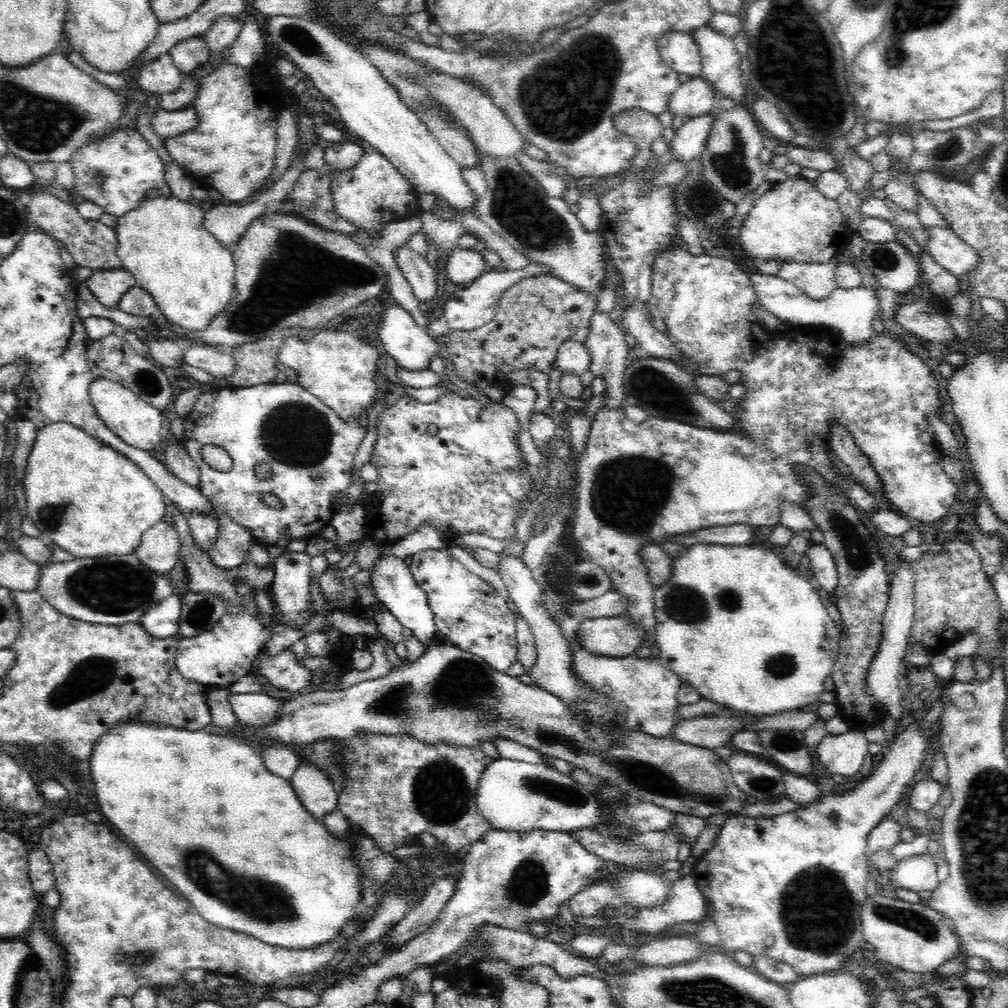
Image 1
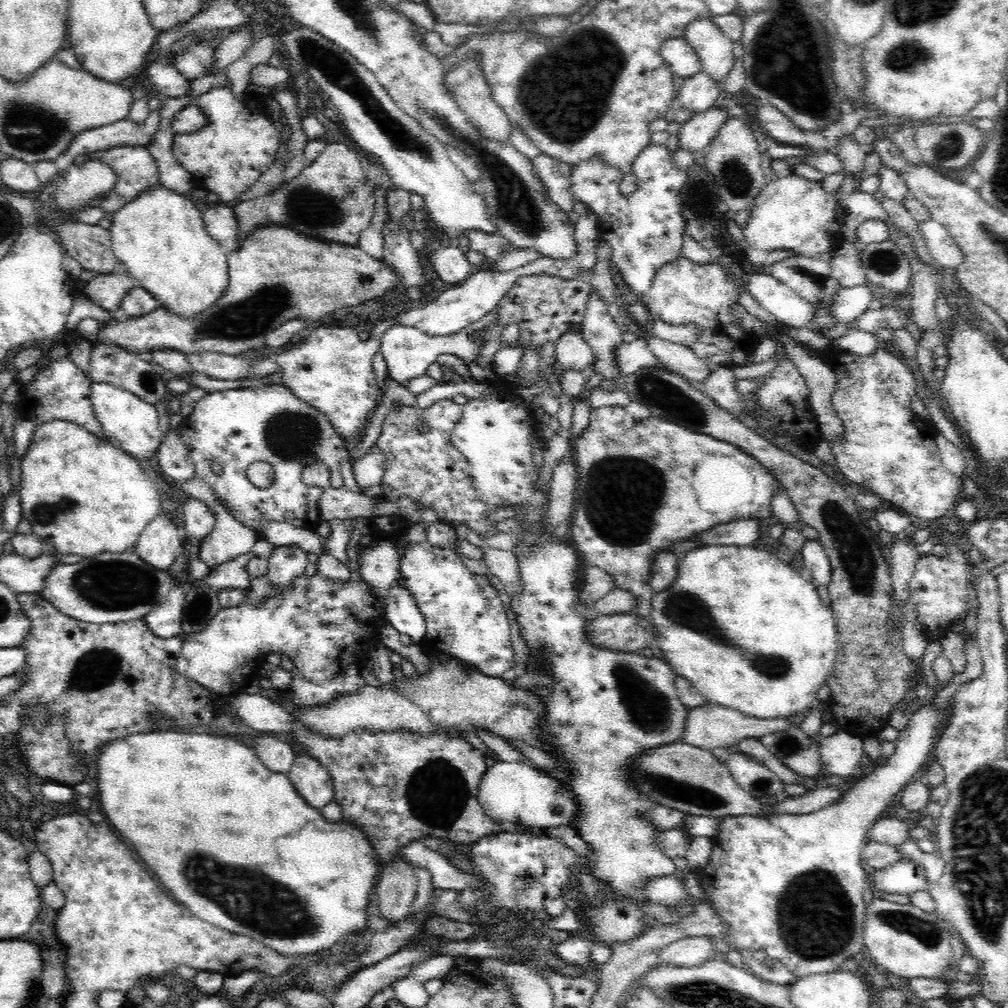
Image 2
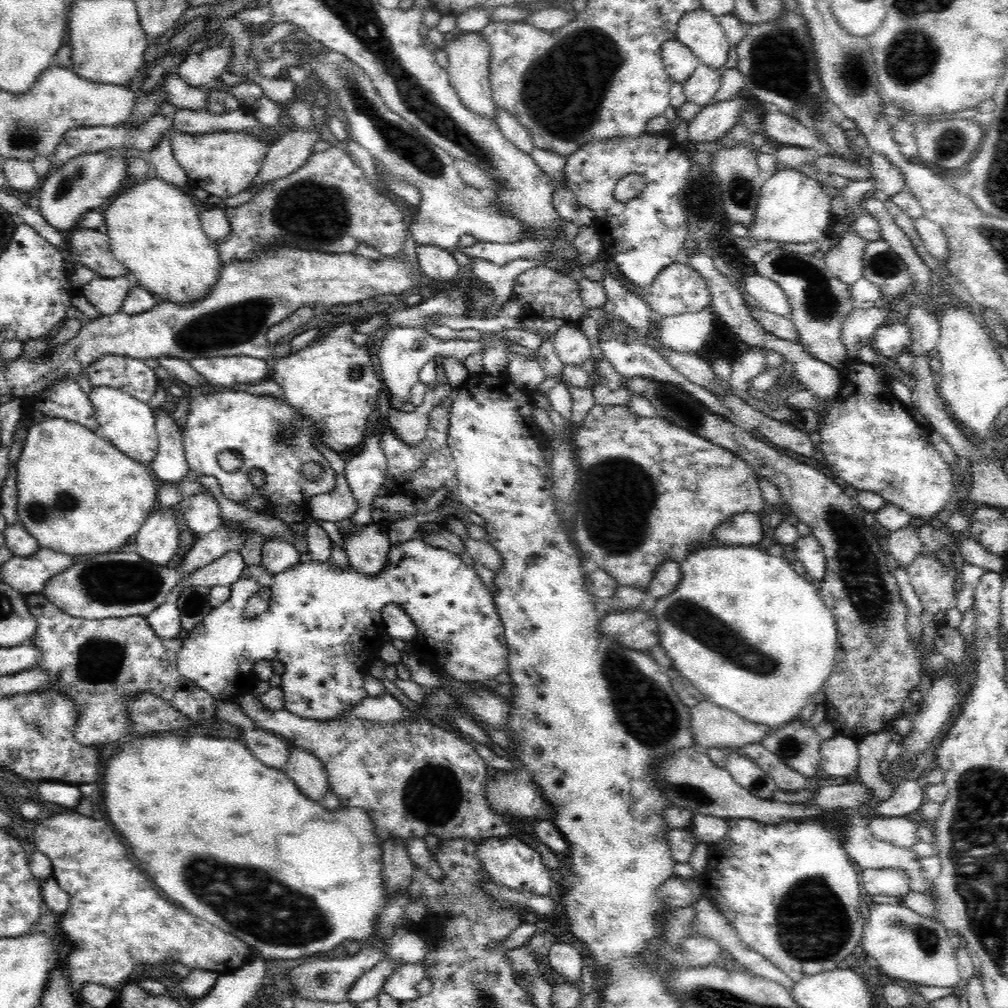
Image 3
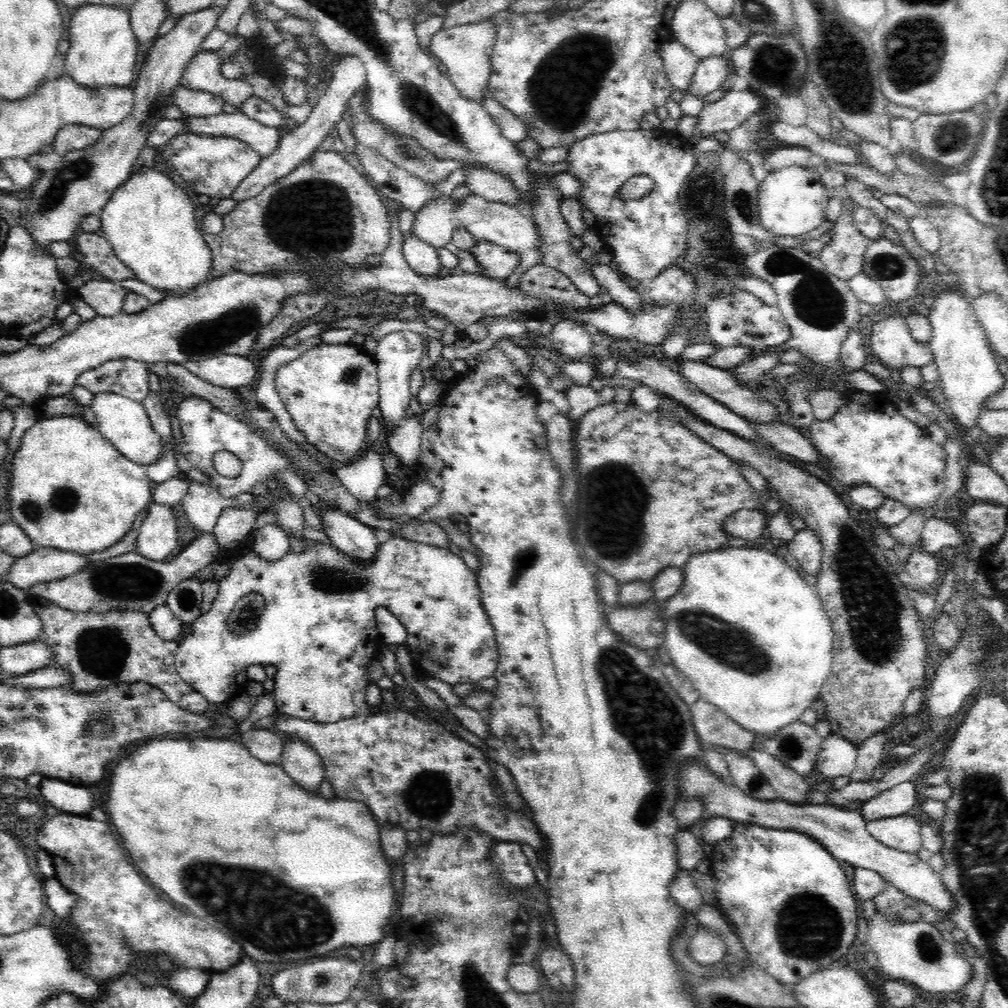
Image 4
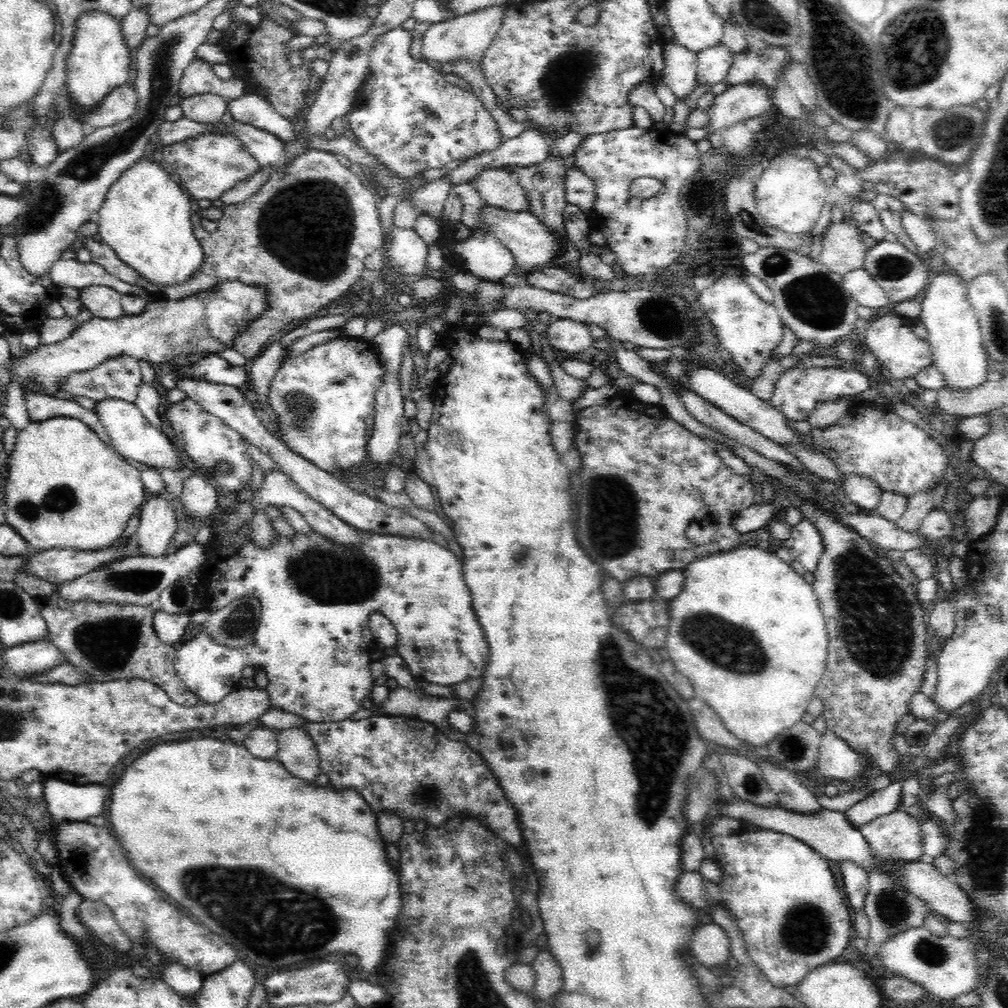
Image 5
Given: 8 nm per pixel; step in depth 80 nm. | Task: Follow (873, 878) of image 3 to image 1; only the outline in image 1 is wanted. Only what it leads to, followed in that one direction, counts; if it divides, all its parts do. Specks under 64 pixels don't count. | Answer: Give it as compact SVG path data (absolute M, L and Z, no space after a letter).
M931 854L912 856L900 862L890 870L891 883L896 887L910 889L914 892L928 892L938 888L938 863Z

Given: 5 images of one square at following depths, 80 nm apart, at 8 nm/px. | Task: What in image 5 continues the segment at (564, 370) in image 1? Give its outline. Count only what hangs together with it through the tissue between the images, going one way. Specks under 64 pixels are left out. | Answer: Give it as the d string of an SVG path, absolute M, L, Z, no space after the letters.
M560 318L550 323L544 336L547 350L559 355L580 355L594 341L586 323L568 318Z

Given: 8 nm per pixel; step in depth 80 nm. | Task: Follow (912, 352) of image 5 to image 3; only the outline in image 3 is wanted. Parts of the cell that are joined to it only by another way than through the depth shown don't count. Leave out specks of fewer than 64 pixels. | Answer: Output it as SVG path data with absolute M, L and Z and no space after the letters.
M897 321L897 323L880 326L874 336L871 344L876 352L888 361L894 362L894 359L905 347L911 350L912 333L906 321Z

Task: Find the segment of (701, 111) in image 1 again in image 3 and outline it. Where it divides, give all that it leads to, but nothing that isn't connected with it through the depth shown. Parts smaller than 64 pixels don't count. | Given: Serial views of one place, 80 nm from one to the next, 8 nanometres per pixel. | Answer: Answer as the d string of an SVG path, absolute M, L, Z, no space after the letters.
M700 64L698 68L683 82L686 102L706 107L714 104L716 94L720 89L723 68L712 68Z

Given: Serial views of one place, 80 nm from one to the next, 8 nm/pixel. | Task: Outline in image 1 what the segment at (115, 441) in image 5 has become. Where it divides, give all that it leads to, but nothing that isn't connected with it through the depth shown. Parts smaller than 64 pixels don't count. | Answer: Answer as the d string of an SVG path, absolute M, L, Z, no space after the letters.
M97 378L89 386L89 395L100 419L128 445L149 451L154 450L163 439L160 434L162 411L140 400L137 394L120 383L111 382L106 378Z

